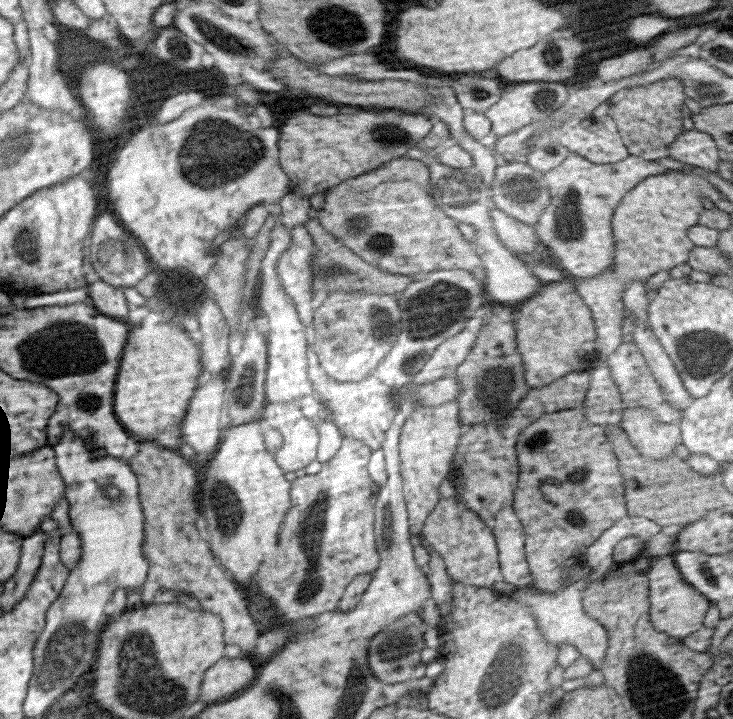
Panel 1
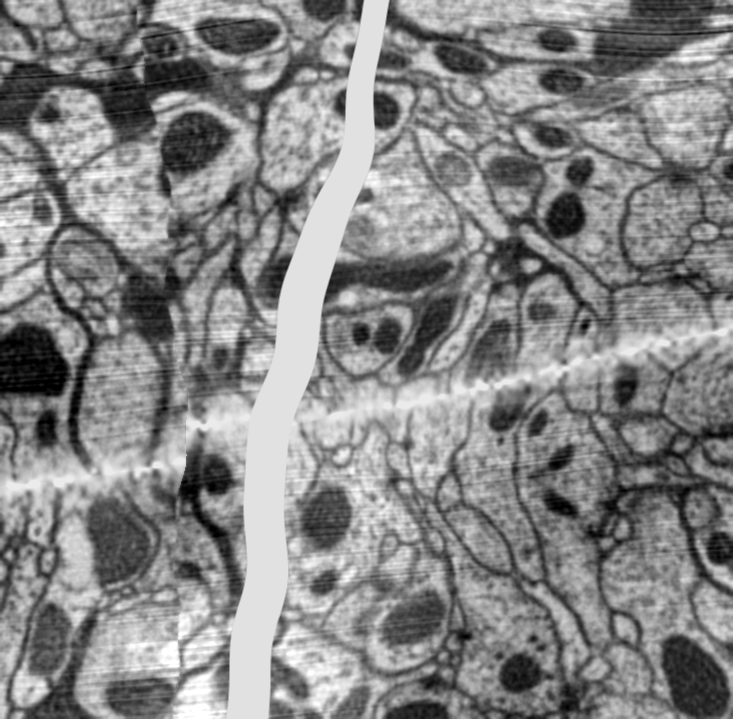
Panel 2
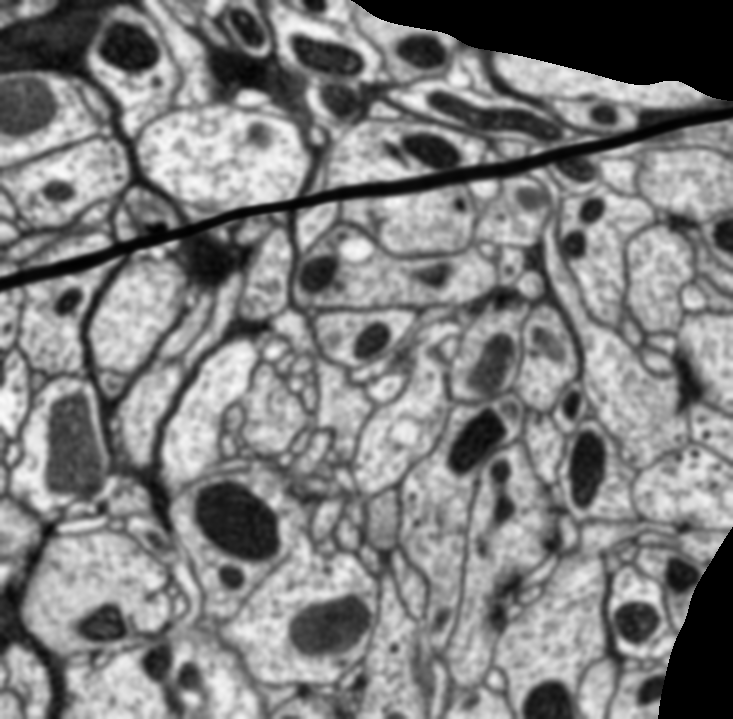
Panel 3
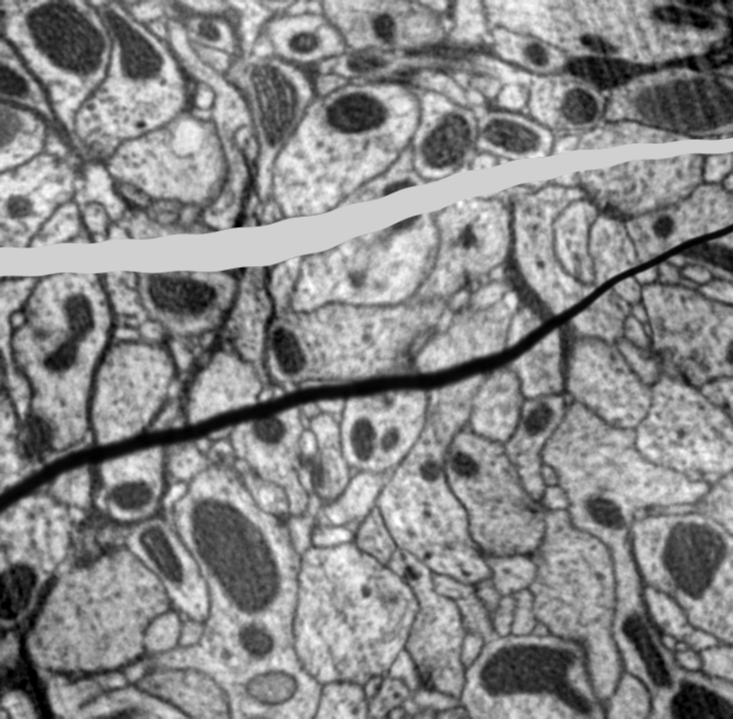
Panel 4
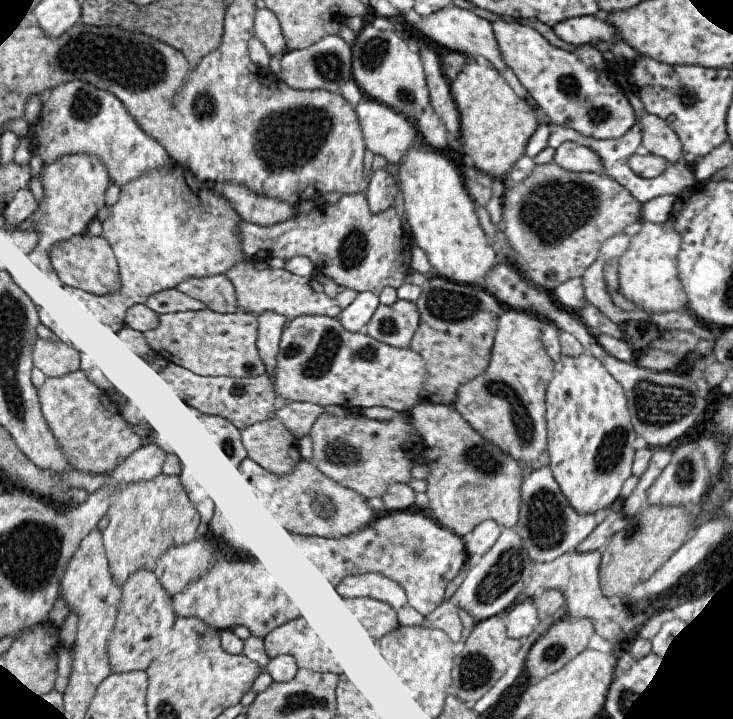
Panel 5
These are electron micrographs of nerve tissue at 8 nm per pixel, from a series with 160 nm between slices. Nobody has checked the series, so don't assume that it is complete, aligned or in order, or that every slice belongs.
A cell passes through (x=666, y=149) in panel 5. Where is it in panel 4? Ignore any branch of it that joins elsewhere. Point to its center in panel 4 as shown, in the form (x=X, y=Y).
(x=66, y=224)

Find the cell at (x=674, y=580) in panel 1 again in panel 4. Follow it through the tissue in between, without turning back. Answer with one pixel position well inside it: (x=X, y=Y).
(x=627, y=713)

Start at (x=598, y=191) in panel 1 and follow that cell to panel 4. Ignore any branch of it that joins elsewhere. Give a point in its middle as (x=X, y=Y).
(x=571, y=231)

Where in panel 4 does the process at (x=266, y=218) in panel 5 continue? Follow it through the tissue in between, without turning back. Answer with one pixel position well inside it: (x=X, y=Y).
(x=300, y=531)

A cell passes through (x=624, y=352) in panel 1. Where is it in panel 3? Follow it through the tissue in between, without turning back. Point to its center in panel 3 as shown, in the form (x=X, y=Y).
(x=596, y=482)

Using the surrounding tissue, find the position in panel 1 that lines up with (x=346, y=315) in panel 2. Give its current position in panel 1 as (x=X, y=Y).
(x=330, y=316)

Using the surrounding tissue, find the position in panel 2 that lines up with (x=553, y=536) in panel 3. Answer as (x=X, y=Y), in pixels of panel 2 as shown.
(x=602, y=471)

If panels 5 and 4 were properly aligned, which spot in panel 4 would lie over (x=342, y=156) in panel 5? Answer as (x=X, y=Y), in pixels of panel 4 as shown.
(x=211, y=486)

